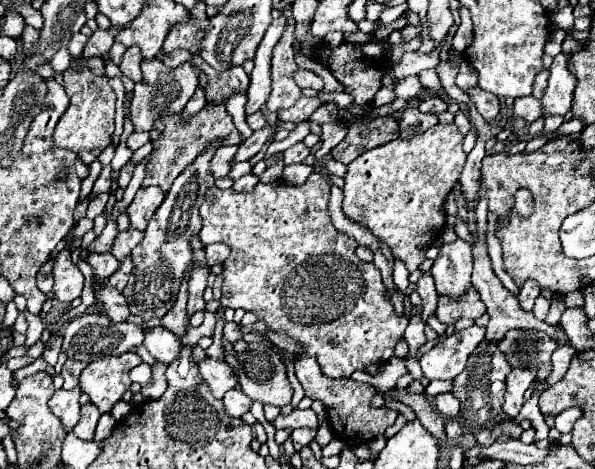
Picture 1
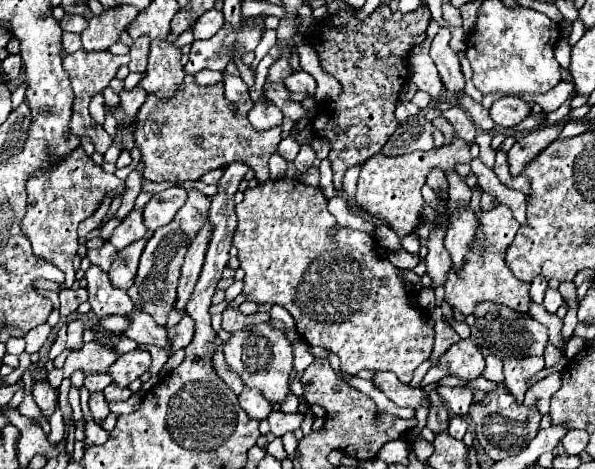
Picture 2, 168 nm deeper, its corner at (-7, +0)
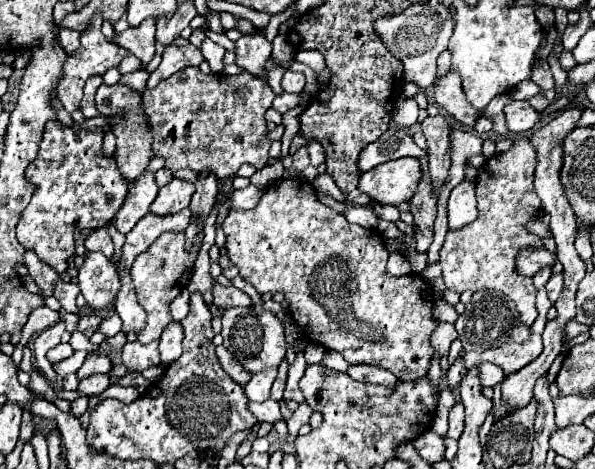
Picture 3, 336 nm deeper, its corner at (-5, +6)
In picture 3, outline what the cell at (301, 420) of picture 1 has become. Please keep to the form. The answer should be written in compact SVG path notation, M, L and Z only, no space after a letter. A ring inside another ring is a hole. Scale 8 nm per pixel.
M267 399L263 403L253 403L247 401L249 411L257 417L257 421L267 421L267 423L275 423L281 419L281 411L279 411L279 403L273 399Z

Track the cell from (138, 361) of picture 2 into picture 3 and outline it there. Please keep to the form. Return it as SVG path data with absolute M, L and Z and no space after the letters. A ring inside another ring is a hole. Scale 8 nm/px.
M139 341L135 343L125 343L123 347L123 365L129 369L129 371L135 371L135 373L141 373L153 365L159 365L159 349L157 349L159 341L151 341L147 345L141 345Z

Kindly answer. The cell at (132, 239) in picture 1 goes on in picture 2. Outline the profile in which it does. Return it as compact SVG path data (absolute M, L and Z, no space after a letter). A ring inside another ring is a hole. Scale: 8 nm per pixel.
M133 209L133 211L121 221L121 225L113 231L113 235L109 237L109 243L121 251L123 247L131 245L133 241L143 239L145 233L147 233L147 227L143 225L143 215L141 215L141 211L135 211L135 209Z

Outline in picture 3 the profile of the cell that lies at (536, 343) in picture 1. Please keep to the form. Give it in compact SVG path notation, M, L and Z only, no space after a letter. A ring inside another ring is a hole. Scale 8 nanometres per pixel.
M475 291L471 301L465 305L463 315L457 317L455 329L459 333L463 349L475 353L483 353L489 347L499 347L505 341L523 343L531 335L531 329L519 321L517 309L513 307L513 303L509 303L509 299L505 299L505 295L501 295L501 291Z

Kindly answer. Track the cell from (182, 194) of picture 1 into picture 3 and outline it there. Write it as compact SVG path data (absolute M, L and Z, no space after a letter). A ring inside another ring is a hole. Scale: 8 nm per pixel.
M169 231L169 233L163 233L145 253L141 253L135 259L135 263L131 267L131 277L133 277L135 289L137 289L139 303L147 311L147 323L139 331L139 343L149 343L149 341L159 339L163 329L173 321L171 313L169 313L169 303L187 287L203 237L204 233L199 233L192 247L185 247L185 235Z

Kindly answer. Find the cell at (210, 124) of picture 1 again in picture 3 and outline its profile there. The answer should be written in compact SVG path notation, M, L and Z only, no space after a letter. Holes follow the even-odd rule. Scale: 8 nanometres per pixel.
M187 67L161 81L155 89L143 91L143 109L153 127L153 151L165 159L171 171L211 169L217 179L237 173L243 163L263 169L269 161L265 111L275 93L267 81L249 73L225 77L223 73L201 73L199 67Z

